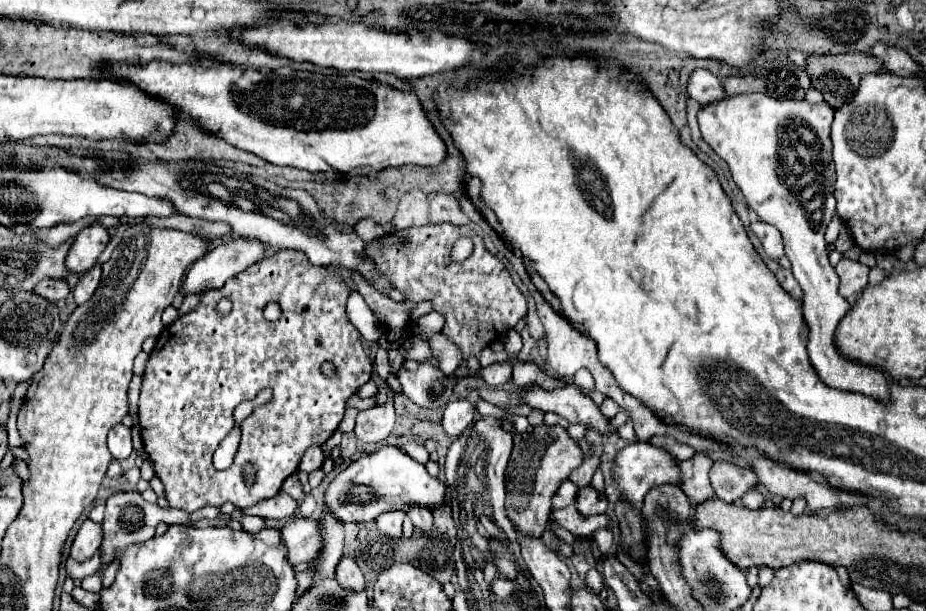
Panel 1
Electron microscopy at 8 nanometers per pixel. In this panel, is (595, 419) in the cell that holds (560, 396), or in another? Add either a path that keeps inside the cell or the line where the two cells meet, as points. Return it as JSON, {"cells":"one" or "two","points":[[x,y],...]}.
{"cells":"one","points":[[578,405],[595,417]]}

